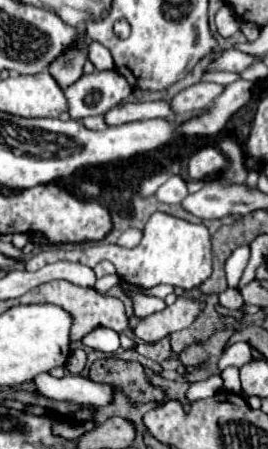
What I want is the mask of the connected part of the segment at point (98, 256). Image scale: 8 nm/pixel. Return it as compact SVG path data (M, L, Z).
M156 212L150 216L144 228L144 238L136 248L112 248L112 244L106 246L92 246L86 250L52 250L52 252L42 252L30 262L26 262L26 268L34 268L46 264L46 262L58 262L58 260L68 260L68 262L78 262L84 266L94 268L102 260L110 260L118 276L124 282L136 284L136 286L156 286L156 284L170 284L174 288L182 290L192 290L198 288L204 280L210 278L212 274L212 246L210 246L210 232L204 224L190 224L186 220Z

